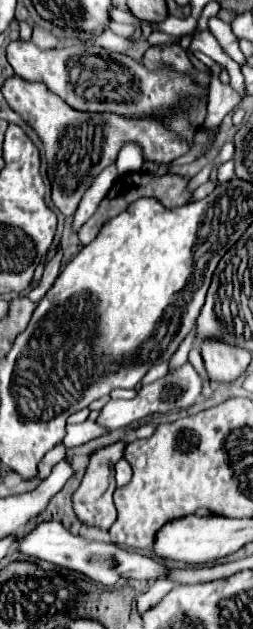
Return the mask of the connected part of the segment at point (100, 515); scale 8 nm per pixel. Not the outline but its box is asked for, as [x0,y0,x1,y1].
[73,442,127,530]

